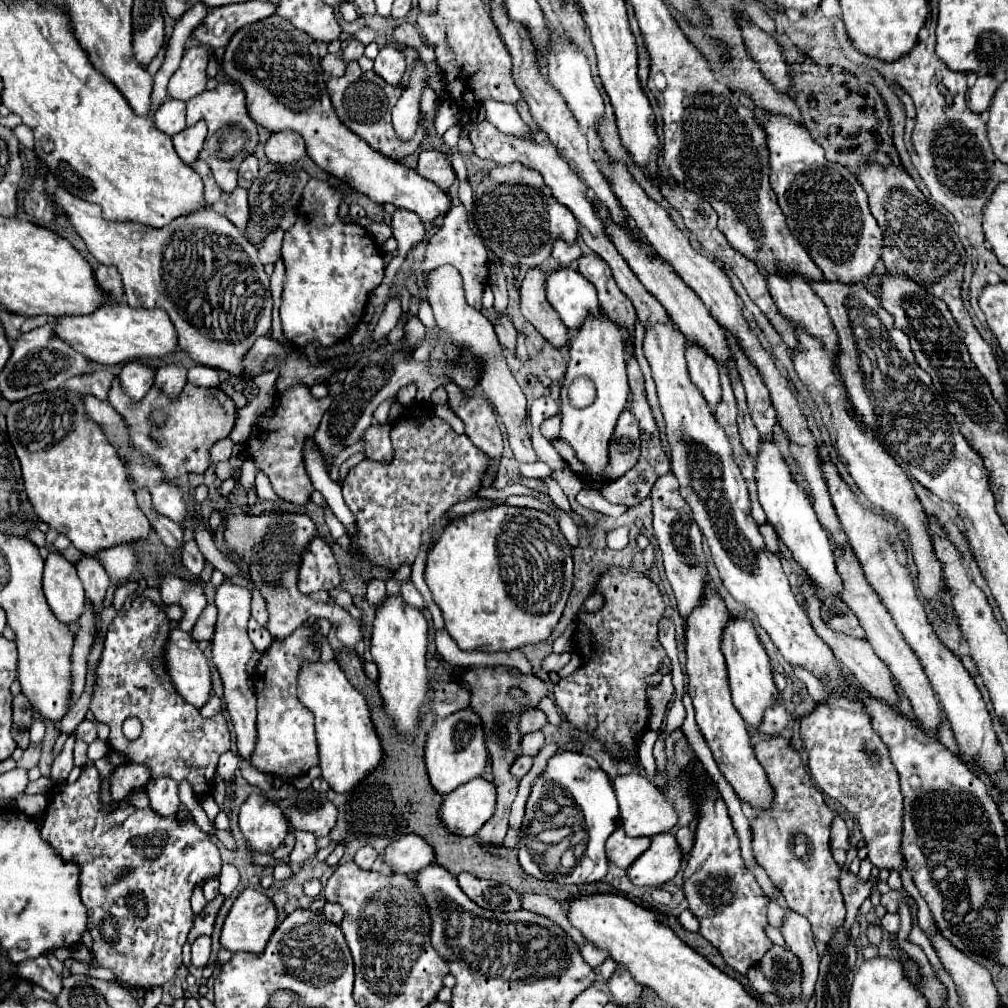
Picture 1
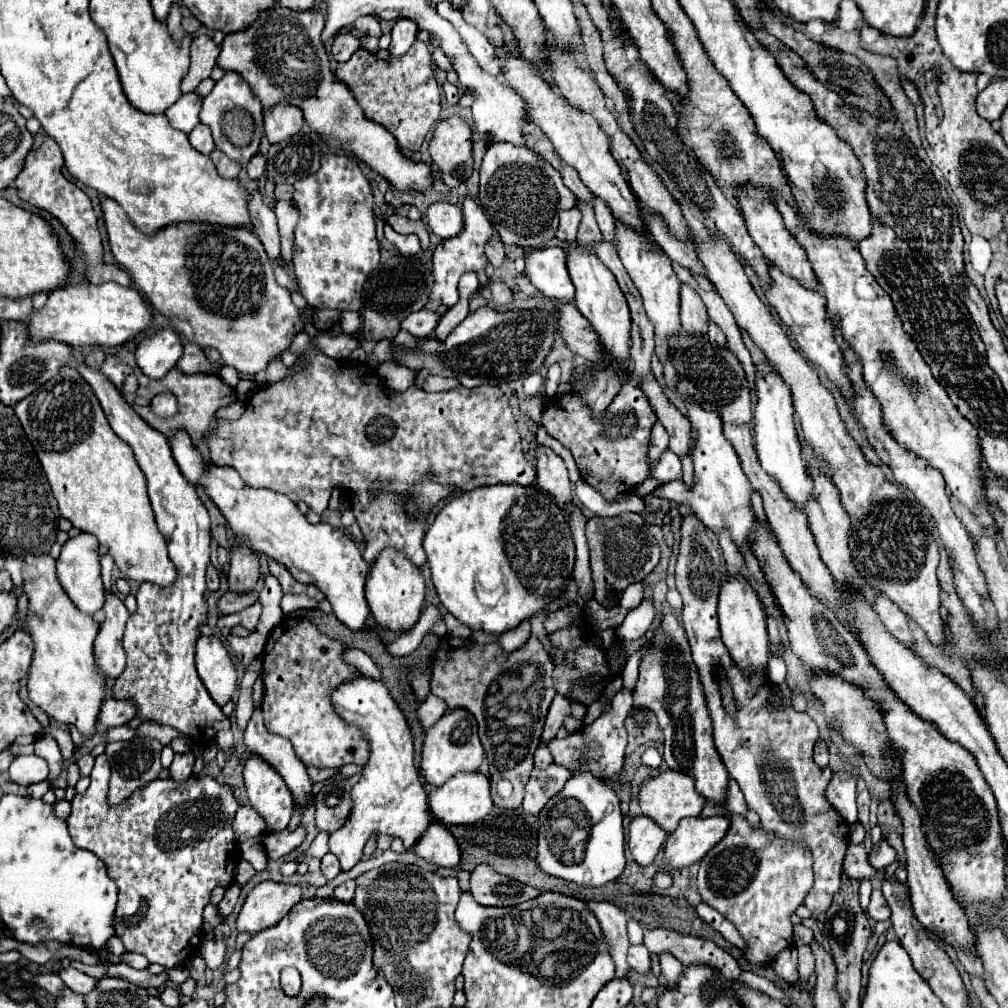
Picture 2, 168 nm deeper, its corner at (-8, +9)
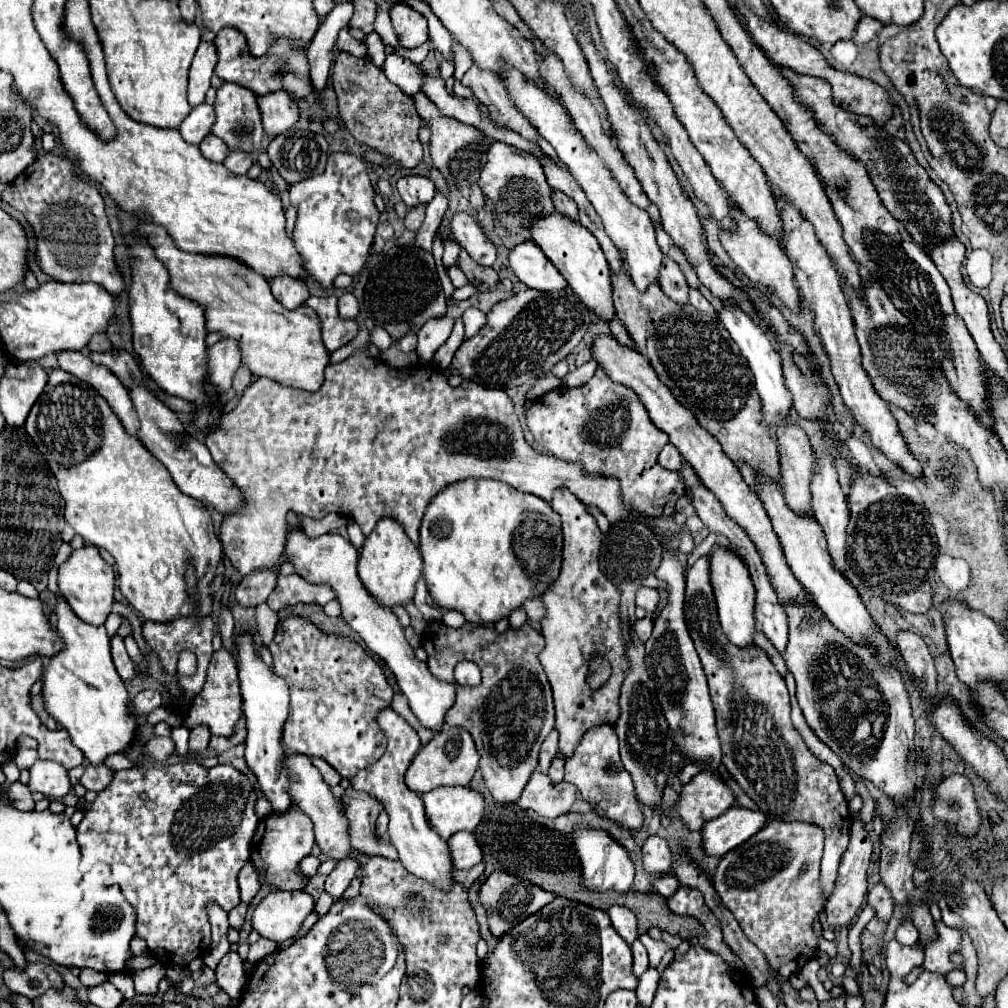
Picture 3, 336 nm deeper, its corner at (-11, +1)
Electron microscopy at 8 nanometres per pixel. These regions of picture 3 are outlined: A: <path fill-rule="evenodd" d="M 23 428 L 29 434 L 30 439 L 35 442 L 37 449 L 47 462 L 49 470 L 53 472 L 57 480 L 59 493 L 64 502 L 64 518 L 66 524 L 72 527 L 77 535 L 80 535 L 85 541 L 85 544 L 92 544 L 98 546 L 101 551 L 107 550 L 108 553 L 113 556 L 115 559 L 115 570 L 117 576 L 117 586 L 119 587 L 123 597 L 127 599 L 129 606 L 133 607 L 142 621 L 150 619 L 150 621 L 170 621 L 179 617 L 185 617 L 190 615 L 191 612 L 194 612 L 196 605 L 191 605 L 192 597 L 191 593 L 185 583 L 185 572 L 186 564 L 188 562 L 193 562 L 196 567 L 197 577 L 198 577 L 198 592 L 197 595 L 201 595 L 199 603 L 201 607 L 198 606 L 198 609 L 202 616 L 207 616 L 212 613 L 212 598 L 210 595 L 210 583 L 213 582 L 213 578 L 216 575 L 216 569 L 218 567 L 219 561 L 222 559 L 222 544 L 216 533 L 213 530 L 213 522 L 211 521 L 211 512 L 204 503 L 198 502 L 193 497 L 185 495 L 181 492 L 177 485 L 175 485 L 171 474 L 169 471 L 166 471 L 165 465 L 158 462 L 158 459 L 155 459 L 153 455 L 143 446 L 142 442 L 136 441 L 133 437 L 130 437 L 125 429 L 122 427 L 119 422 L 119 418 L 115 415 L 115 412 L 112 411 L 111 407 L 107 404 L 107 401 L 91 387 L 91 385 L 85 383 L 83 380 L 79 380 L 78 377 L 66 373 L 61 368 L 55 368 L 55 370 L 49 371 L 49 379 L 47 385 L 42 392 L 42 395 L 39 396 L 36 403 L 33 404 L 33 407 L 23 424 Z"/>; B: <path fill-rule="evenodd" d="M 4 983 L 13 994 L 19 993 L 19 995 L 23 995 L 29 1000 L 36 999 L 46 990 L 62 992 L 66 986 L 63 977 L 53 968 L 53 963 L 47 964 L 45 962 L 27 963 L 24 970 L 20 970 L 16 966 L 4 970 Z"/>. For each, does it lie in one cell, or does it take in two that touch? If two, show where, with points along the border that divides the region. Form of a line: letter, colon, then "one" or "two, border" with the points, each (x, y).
A: one
B: one

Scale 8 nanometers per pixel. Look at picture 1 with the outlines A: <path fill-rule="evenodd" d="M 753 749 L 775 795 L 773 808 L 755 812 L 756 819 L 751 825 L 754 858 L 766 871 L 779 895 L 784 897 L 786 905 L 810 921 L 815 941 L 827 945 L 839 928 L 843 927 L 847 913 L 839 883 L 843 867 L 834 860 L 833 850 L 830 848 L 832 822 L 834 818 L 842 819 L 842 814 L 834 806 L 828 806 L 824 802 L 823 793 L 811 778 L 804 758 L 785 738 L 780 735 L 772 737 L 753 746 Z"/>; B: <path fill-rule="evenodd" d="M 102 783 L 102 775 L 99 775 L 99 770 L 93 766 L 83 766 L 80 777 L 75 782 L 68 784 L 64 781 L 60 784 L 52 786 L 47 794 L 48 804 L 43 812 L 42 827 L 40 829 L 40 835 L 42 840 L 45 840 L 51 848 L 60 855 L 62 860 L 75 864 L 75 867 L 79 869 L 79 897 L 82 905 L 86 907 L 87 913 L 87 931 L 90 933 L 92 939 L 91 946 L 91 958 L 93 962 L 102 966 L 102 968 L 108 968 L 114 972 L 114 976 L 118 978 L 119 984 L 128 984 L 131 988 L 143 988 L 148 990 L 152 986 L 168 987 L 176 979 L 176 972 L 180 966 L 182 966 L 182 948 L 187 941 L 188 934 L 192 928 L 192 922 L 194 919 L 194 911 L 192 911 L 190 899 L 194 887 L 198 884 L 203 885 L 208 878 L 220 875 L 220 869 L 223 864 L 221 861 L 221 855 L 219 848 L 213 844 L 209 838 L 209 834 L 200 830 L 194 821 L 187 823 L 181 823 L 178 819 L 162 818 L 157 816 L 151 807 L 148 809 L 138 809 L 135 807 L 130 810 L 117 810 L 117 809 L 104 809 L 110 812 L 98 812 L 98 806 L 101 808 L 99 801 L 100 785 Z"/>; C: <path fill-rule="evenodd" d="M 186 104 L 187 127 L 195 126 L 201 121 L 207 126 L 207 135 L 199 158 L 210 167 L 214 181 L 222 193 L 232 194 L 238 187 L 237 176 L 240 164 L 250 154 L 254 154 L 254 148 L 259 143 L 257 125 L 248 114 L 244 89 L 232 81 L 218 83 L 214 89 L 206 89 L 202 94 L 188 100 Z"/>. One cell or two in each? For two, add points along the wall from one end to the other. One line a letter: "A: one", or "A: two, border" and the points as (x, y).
A: one
B: one
C: one

